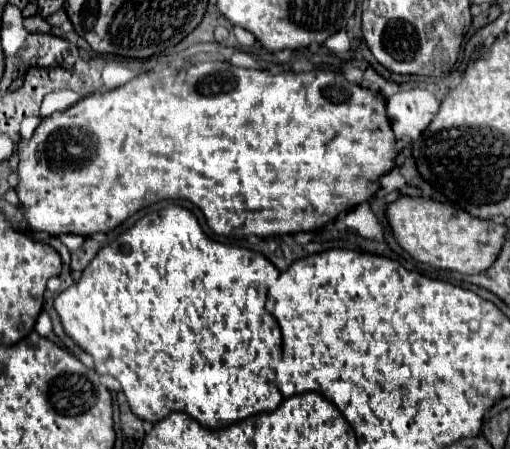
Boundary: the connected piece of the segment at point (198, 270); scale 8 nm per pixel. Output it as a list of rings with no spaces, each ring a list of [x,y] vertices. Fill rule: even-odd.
[[[168,206],[166,210],[152,212],[146,218],[138,220],[130,230],[122,232],[114,242],[100,248],[98,254],[94,256],[94,260],[84,268],[80,280],[54,298],[54,308],[62,320],[64,332],[84,352],[92,354],[96,372],[110,374],[122,384],[122,390],[128,398],[130,410],[138,418],[156,424],[156,422],[164,420],[172,410],[184,410],[186,414],[196,418],[204,428],[224,428],[224,426],[230,426],[232,422],[240,422],[252,414],[272,412],[284,400],[280,390],[276,388],[276,378],[274,378],[276,367],[282,358],[282,334],[280,334],[280,326],[274,320],[274,316],[270,312],[266,312],[266,308],[264,308],[266,298],[260,292],[260,290],[268,290],[268,284],[272,282],[272,278],[274,280],[278,278],[278,270],[262,254],[210,240],[202,232],[202,228],[192,212],[188,212],[180,206]]]

